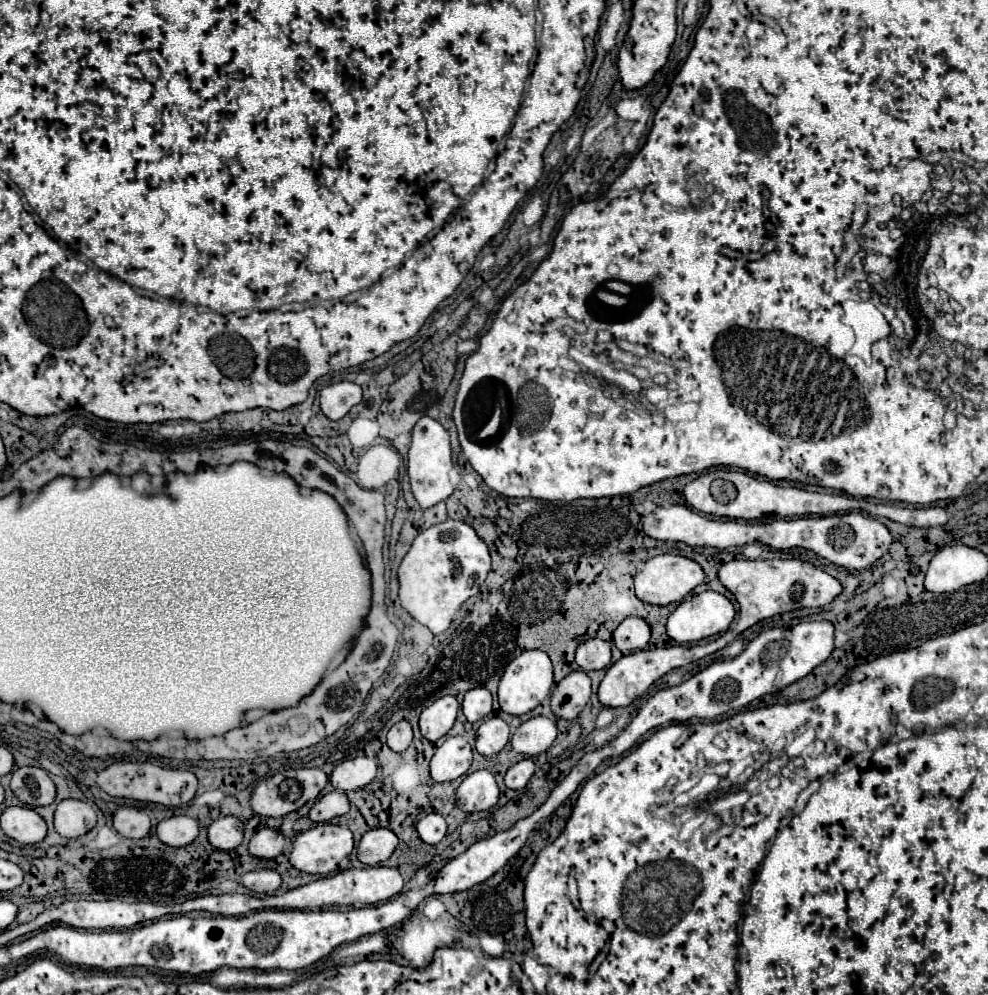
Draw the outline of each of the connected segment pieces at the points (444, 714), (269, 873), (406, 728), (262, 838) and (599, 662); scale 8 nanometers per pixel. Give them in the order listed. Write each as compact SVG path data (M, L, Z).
M452 695L434 701L420 715L422 737L426 737L428 741L438 741L440 737L444 737L452 729L456 713L458 713L458 701Z
M262 869L262 871L250 871L242 877L242 883L246 889L260 893L260 895L270 895L280 887L280 875L272 869Z
M400 721L400 723L390 727L390 731L388 731L388 747L392 751L402 753L402 751L406 751L410 747L410 743L412 743L412 727L410 727L408 721Z
M260 829L250 839L250 855L260 859L274 859L284 849L284 835L278 829Z
M588 639L576 649L576 665L582 671L606 669L610 665L610 643L602 639Z

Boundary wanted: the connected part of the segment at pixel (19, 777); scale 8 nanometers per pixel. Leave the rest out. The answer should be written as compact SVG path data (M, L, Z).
M20 767L12 773L12 793L28 807L50 805L56 797L56 787L50 775L40 767Z

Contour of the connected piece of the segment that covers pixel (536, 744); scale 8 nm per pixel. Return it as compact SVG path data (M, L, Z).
M540 715L524 721L512 735L510 743L516 753L534 757L538 753L544 753L554 743L554 739L556 739L556 723Z

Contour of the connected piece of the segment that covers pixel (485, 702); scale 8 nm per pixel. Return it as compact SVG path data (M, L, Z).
M476 687L476 689L470 689L470 691L464 695L462 713L464 713L464 717L466 717L470 723L484 719L490 711L492 711L492 695L490 695L488 689Z

